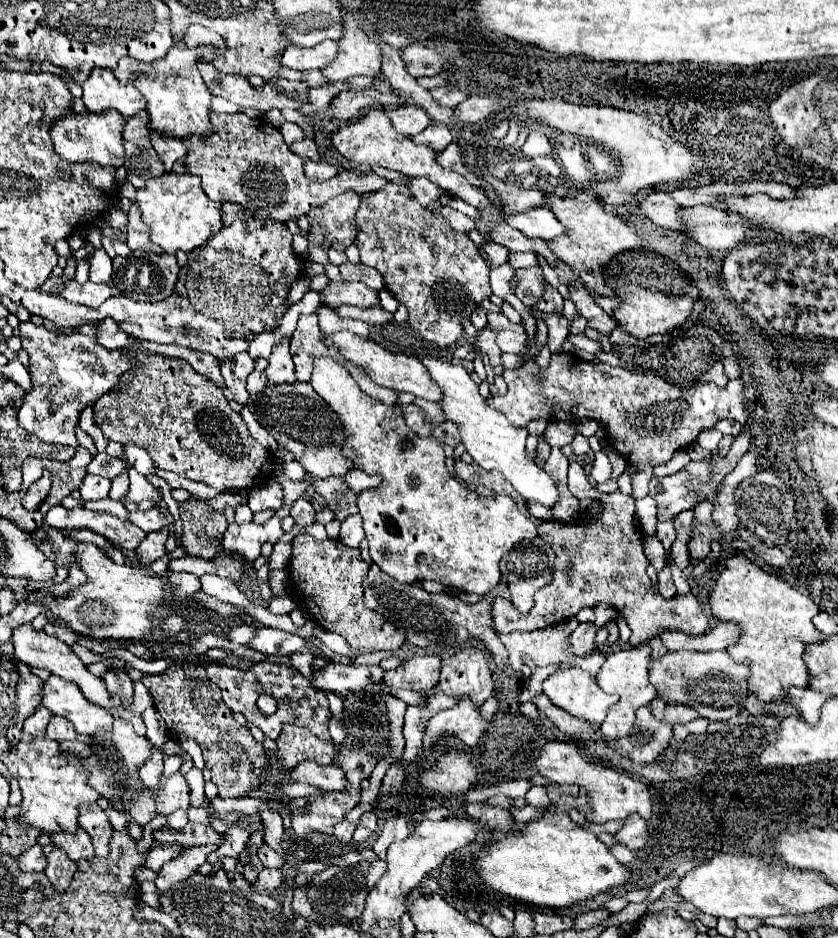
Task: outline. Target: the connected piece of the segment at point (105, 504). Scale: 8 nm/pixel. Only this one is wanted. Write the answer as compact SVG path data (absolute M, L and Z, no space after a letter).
M74 491L72 497L74 497L76 501L80 501L82 507L86 507L86 509L92 509L92 511L108 511L108 513L116 513L118 517L128 519L128 511L124 509L124 505L122 505L120 501L112 501L112 499L108 499L108 497L106 497L106 499L100 499L100 501L82 501L80 491Z

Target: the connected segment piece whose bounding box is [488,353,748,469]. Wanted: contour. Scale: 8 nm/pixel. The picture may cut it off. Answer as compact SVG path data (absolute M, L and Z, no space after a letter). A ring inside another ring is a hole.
M570 353L552 355L542 383L534 381L536 373L538 367L534 361L528 361L518 371L506 369L504 379L508 393L489 397L488 405L502 411L518 429L534 419L568 423L578 419L600 421L610 445L634 469L640 469L646 461L654 467L666 463L678 449L694 444L700 431L712 429L722 419L734 419L738 423L748 419L740 379L728 381L726 389L718 389L714 383L696 383L690 389L678 389L668 385L660 375L628 373L622 367L588 363Z

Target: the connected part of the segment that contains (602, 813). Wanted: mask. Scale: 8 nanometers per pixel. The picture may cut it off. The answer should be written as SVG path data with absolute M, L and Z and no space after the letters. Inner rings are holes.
M546 743L540 757L532 763L532 767L546 779L558 783L558 785L578 785L586 791L586 795L590 797L590 809L584 811L586 819L594 821L594 823L604 823L610 819L622 821L624 817L628 817L630 813L638 813L640 817L648 819L652 813L652 799L650 799L650 791L644 783L628 777L626 773L614 771L614 767L602 765L594 761L588 761L586 757L580 755L580 749L574 743Z

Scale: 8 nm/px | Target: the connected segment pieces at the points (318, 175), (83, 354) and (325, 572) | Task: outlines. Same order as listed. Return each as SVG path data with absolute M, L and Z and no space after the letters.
M306 161L304 163L304 173L308 179L314 179L314 181L324 181L324 179L330 179L336 175L336 167L328 165L328 163L322 163L322 161Z
M20 323L22 349L30 355L30 377L32 389L24 395L24 403L18 409L18 423L34 433L44 443L60 443L78 447L74 427L80 419L80 413L92 405L98 397L108 393L118 377L130 369L128 357L122 357L120 351L108 351L86 335L66 335L56 337L52 331L46 331L34 323Z
M302 533L292 541L290 557L290 597L304 605L306 613L326 631L342 635L348 645L358 651L396 651L404 643L404 633L388 625L378 613L370 613L362 601L362 579L368 565L360 559L360 549L346 547L338 539L314 541L312 535Z

